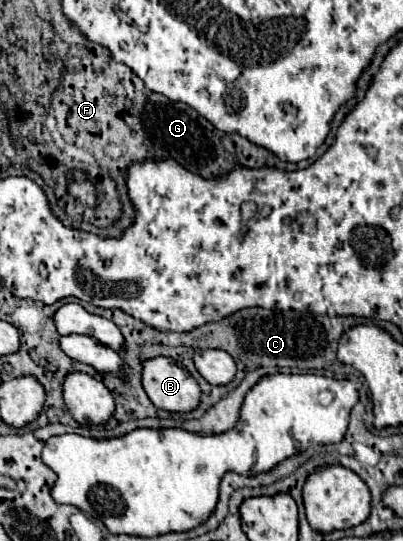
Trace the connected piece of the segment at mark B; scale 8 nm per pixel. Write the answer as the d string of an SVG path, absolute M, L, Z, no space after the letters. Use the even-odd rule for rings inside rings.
M155 357L143 363L143 387L157 409L189 413L201 403L197 381L173 359Z

